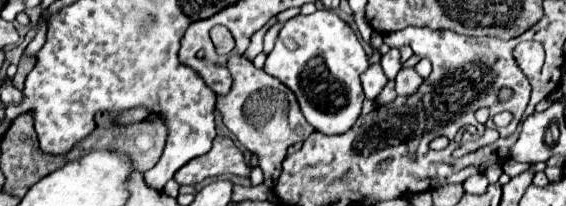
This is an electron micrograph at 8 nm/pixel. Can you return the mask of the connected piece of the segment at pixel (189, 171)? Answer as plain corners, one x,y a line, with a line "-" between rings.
217,136
213,140
213,148
187,162
181,170
175,172
177,184
197,184
209,176
219,176
219,174
235,174
235,176
245,176
249,178
251,168
243,160
243,152
233,144
231,138

